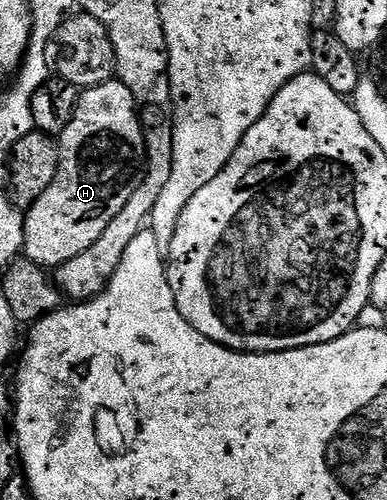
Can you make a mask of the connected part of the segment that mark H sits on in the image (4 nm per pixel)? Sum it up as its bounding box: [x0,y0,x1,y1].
[22,80,143,268]

